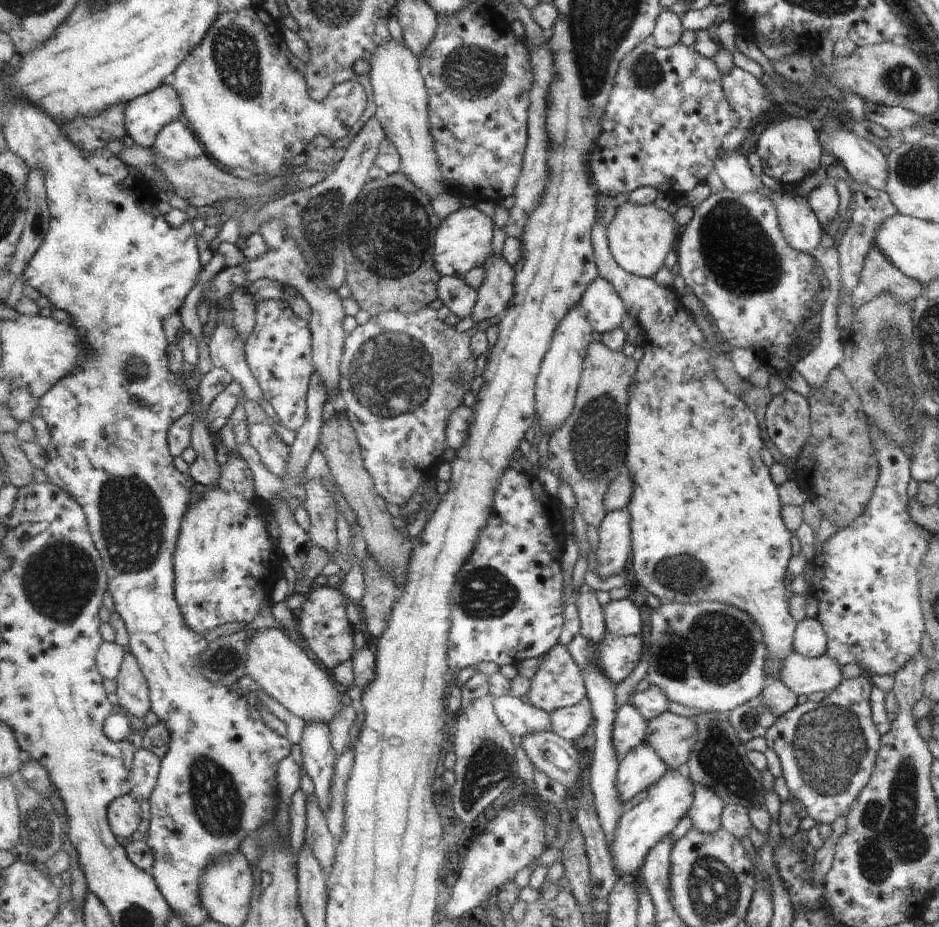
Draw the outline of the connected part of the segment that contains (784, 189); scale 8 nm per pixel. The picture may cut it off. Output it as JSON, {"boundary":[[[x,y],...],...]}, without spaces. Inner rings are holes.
{"boundary":[[[775,180],[777,189],[769,190],[769,202],[775,208],[780,232],[789,248],[811,255],[820,244],[821,226],[817,222],[807,196],[797,192],[797,186]]]}

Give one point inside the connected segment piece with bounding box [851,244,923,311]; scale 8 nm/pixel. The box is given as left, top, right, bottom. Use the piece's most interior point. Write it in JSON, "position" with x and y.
{"position":[877,275]}

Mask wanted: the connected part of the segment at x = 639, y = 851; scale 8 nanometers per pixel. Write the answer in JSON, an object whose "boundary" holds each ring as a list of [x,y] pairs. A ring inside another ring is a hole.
{"boundary":[[[670,769],[666,776],[647,791],[647,797],[636,807],[624,812],[621,818],[616,840],[613,847],[609,847],[614,859],[617,873],[628,878],[634,872],[641,872],[651,850],[666,837],[673,834],[679,820],[687,817],[694,804],[696,786],[685,769]]]}

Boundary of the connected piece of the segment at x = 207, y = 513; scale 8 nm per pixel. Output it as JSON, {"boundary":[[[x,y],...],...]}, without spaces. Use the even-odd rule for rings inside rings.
{"boundary":[[[219,439],[215,446],[218,462],[222,466],[220,484],[216,488],[210,487],[203,497],[186,505],[180,538],[174,555],[176,574],[174,594],[186,626],[201,637],[219,629],[229,621],[247,624],[253,622],[265,603],[267,605],[271,603],[275,584],[280,578],[284,578],[281,567],[283,557],[275,554],[269,528],[259,518],[259,512],[263,511],[261,507],[263,501],[257,500],[254,475],[247,468],[247,462],[240,456],[230,454]]]}

